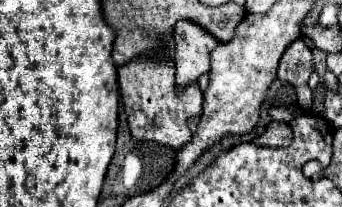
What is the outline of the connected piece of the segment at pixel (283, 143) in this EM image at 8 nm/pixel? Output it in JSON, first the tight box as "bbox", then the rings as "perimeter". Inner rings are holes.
{"bbox":[254,121,292,147],"perimeter":[[[278,121],[270,123],[268,129],[254,139],[254,143],[262,147],[288,147],[290,141],[292,141],[292,127],[288,123]]]}

